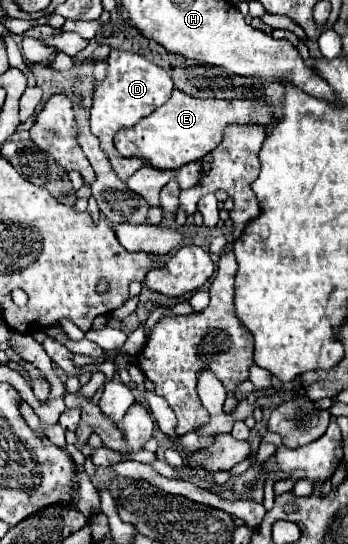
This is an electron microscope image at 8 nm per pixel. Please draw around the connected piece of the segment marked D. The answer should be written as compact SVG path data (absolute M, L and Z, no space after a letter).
M112 50L108 58L108 76L102 80L94 92L94 104L92 104L92 116L90 116L90 130L100 140L100 148L104 150L106 158L110 160L116 176L126 182L136 170L140 170L146 162L142 156L120 156L120 152L114 148L114 136L124 130L132 128L140 122L140 118L152 114L158 106L168 102L172 94L172 78L168 72L150 60L146 60L140 54L132 54L126 50Z

